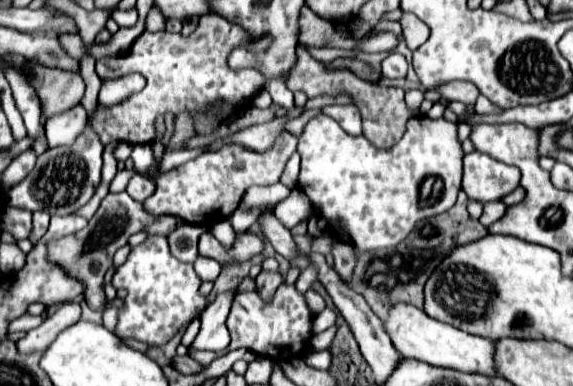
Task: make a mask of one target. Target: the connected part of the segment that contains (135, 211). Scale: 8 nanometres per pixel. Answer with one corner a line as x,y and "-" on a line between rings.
118,192
118,194
106,196
84,230
80,230
78,234
70,234
66,238
60,238
56,242
50,242
50,258
54,262
58,262
60,266
64,266
64,270
68,270
68,274
72,274
74,278
84,280
84,284
88,286
84,296
86,296
86,302
92,310
104,310
106,296
102,290
102,282
104,282
106,270
112,264
114,252
118,248
126,246
128,238
132,234
142,232
154,220
156,220
154,214
150,214
140,202
132,200
128,196
128,192

